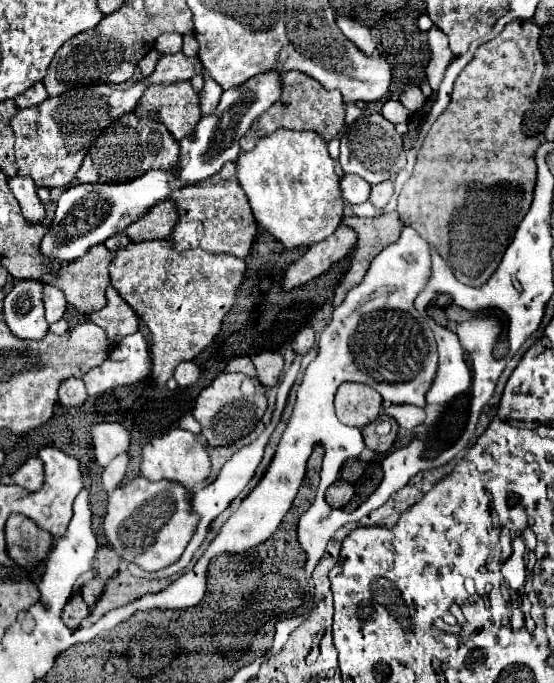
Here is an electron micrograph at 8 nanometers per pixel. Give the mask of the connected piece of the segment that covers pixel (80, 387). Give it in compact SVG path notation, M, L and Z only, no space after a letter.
M66 378L60 384L60 404L64 406L80 406L88 398L84 382L80 378Z

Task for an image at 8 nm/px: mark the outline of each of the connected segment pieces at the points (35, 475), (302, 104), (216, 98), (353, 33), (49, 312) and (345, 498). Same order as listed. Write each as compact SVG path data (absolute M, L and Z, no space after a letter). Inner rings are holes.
M30 458L26 460L14 474L12 474L12 482L28 488L28 490L38 490L44 482L44 466L40 458Z
M284 72L282 76L282 98L274 103L252 124L250 132L246 132L246 136L242 136L240 140L240 150L248 152L256 146L256 142L268 134L272 134L278 128L290 128L290 130L312 130L318 136L322 136L326 142L330 142L332 138L340 136L344 132L344 100L342 94L338 90L324 90L314 78L302 74L302 72Z
M202 72L202 76L204 76L204 90L200 92L200 108L202 108L202 114L210 114L218 106L224 90L208 76L208 72Z
M336 16L336 24L342 30L342 34L358 46L358 50L362 50L366 56L374 54L376 44L374 44L374 38L366 26L362 26L356 20L346 18L346 16Z
M44 284L44 308L46 308L46 320L48 324L52 322L58 322L64 312L66 312L66 298L64 298L64 292L56 286L50 286L50 284Z
M336 480L328 490L326 490L326 502L332 508L344 508L354 496L354 488L346 480Z

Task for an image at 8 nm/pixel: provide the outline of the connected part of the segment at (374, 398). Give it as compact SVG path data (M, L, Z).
M344 382L336 392L336 416L346 426L364 428L380 416L382 396L358 382Z

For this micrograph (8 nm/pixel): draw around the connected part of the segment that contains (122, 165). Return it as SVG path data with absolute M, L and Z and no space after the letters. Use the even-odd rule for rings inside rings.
M136 112L116 118L94 142L84 156L80 170L76 172L78 182L126 182L150 168L174 168L178 162L178 142L166 130L160 120L150 116L136 116Z

